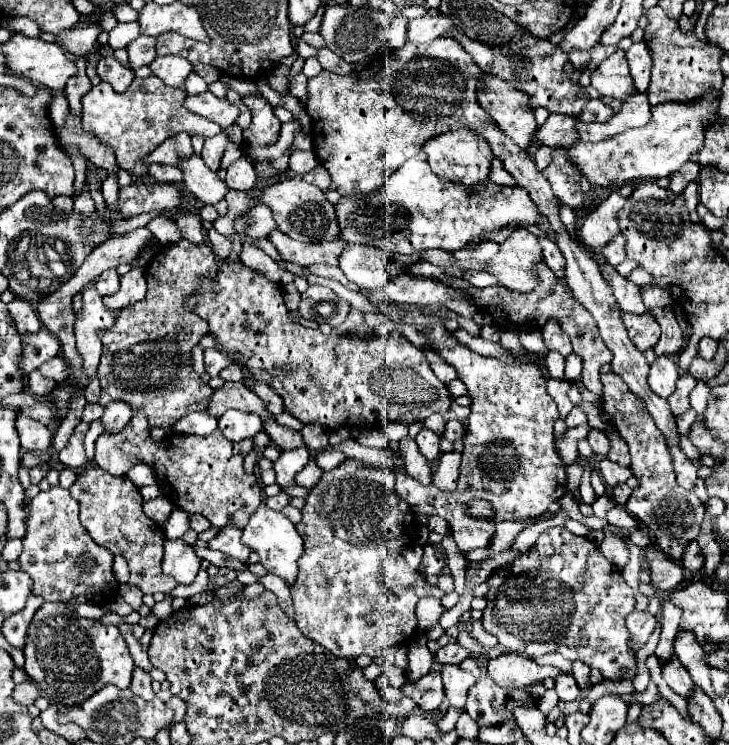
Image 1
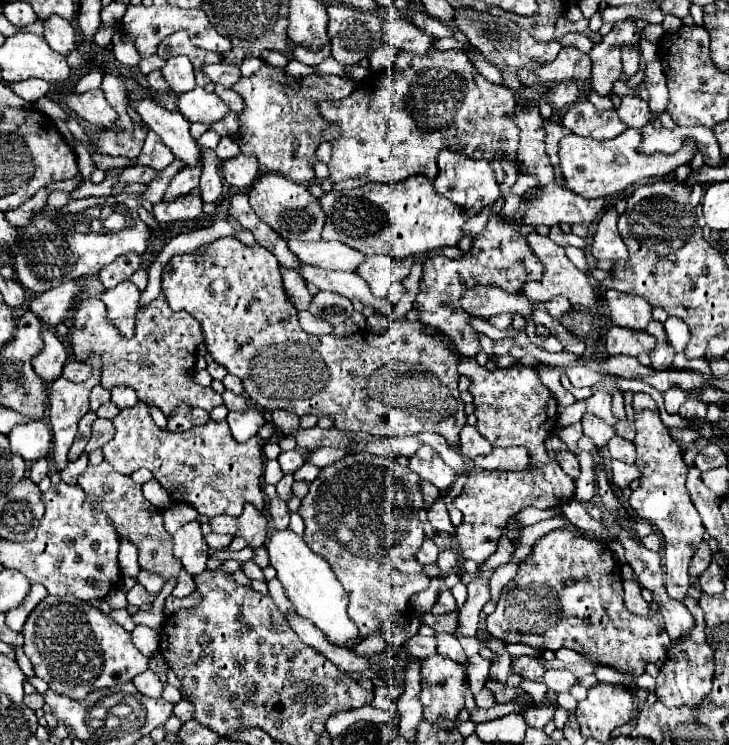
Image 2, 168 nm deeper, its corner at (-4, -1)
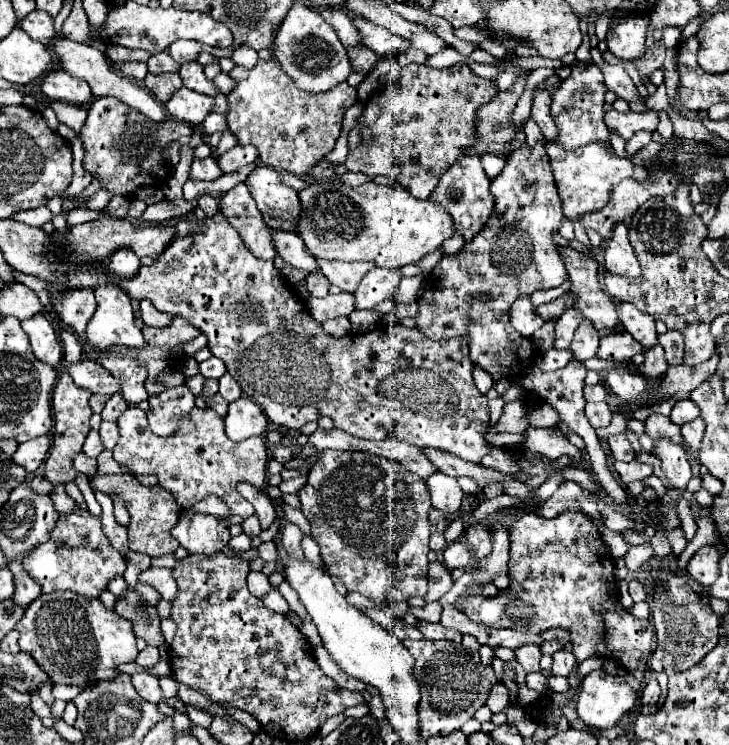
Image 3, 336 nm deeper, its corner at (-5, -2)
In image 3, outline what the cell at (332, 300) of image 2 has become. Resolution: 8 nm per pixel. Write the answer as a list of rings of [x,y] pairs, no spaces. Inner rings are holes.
[[[338,293],[338,295],[326,295],[322,299],[310,297],[308,309],[316,321],[328,321],[328,319],[336,319],[340,315],[350,315],[354,311],[354,295]]]

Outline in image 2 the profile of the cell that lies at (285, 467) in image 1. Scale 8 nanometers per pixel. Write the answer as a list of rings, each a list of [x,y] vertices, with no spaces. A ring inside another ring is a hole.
[[[289,450],[289,452],[281,452],[279,454],[279,464],[281,464],[281,470],[285,474],[295,474],[303,464],[305,464],[305,458],[299,454],[299,450]]]

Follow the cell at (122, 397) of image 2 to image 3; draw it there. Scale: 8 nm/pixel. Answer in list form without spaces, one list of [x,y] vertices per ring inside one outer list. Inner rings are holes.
[[[104,351],[98,363],[122,381],[120,395],[126,399],[128,405],[136,405],[136,403],[148,399],[148,393],[144,389],[144,381],[148,377],[148,371],[136,359],[132,359],[130,355],[118,355],[118,353]]]

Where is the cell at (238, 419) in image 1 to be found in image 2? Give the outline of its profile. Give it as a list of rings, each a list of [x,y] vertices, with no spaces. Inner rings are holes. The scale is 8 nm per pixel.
[[[251,408],[247,412],[229,412],[227,424],[229,424],[231,434],[237,442],[247,442],[265,424],[265,418],[259,410]]]

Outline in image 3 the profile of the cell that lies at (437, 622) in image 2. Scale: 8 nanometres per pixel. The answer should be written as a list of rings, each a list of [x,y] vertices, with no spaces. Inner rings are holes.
[[[434,601],[434,603],[426,603],[424,607],[412,607],[410,613],[420,621],[438,621],[442,613],[442,605]]]

